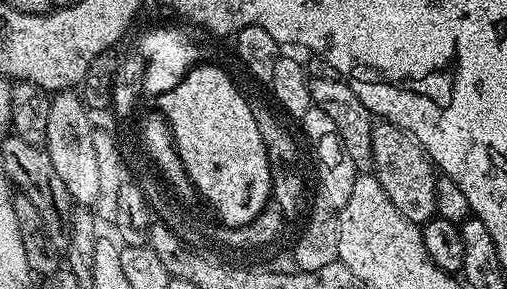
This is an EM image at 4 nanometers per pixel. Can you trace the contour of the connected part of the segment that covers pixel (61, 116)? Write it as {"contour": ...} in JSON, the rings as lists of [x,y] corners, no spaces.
{"contour":[[[59,91],[51,98],[49,107],[49,127],[47,128],[46,150],[49,159],[53,159],[53,167],[57,175],[69,191],[72,202],[75,205],[94,206],[97,199],[97,154],[93,152],[93,135],[96,130],[91,126],[92,114],[83,103],[82,96],[75,91]]]}

